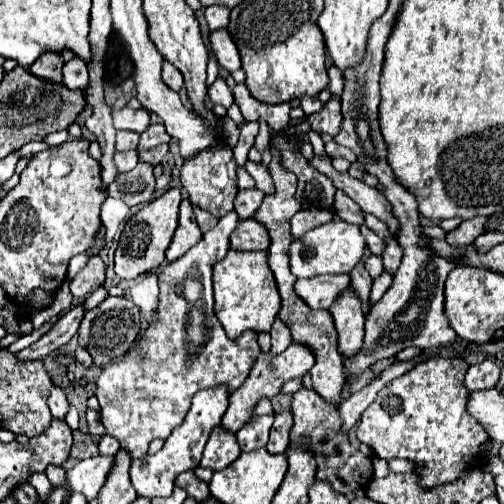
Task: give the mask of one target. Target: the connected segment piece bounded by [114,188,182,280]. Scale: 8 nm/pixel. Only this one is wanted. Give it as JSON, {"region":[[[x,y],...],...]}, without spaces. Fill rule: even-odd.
{"region":[[[178,188],[166,190],[162,196],[146,204],[142,210],[138,210],[124,226],[120,234],[120,244],[116,250],[116,264],[114,272],[124,280],[134,280],[140,274],[146,274],[154,268],[158,268],[164,262],[164,252],[174,236],[174,230],[178,226],[178,204],[182,196]]]}

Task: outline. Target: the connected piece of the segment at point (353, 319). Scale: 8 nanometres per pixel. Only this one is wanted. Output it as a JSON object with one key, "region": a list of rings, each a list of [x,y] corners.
{"region":[[[348,286],[336,304],[330,306],[338,330],[338,348],[342,356],[354,356],[364,342],[364,312],[360,296]]]}

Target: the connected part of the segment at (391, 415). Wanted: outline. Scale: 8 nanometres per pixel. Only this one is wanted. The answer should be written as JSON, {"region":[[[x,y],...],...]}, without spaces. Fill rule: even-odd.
{"region":[[[432,358],[392,380],[364,410],[356,430],[358,440],[368,444],[382,460],[404,458],[414,462],[424,490],[454,482],[474,466],[482,466],[480,446],[488,440],[488,434],[466,412],[470,392],[464,386],[464,374],[468,366],[460,358]]]}

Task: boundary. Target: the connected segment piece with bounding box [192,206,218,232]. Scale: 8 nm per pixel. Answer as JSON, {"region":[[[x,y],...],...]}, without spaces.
{"region":[[[192,206],[192,210],[194,210],[196,222],[198,222],[198,226],[200,226],[200,230],[202,230],[202,232],[208,232],[208,230],[212,230],[212,228],[216,226],[218,218],[212,218],[212,216],[208,216],[208,212],[202,212],[198,206]]]}

